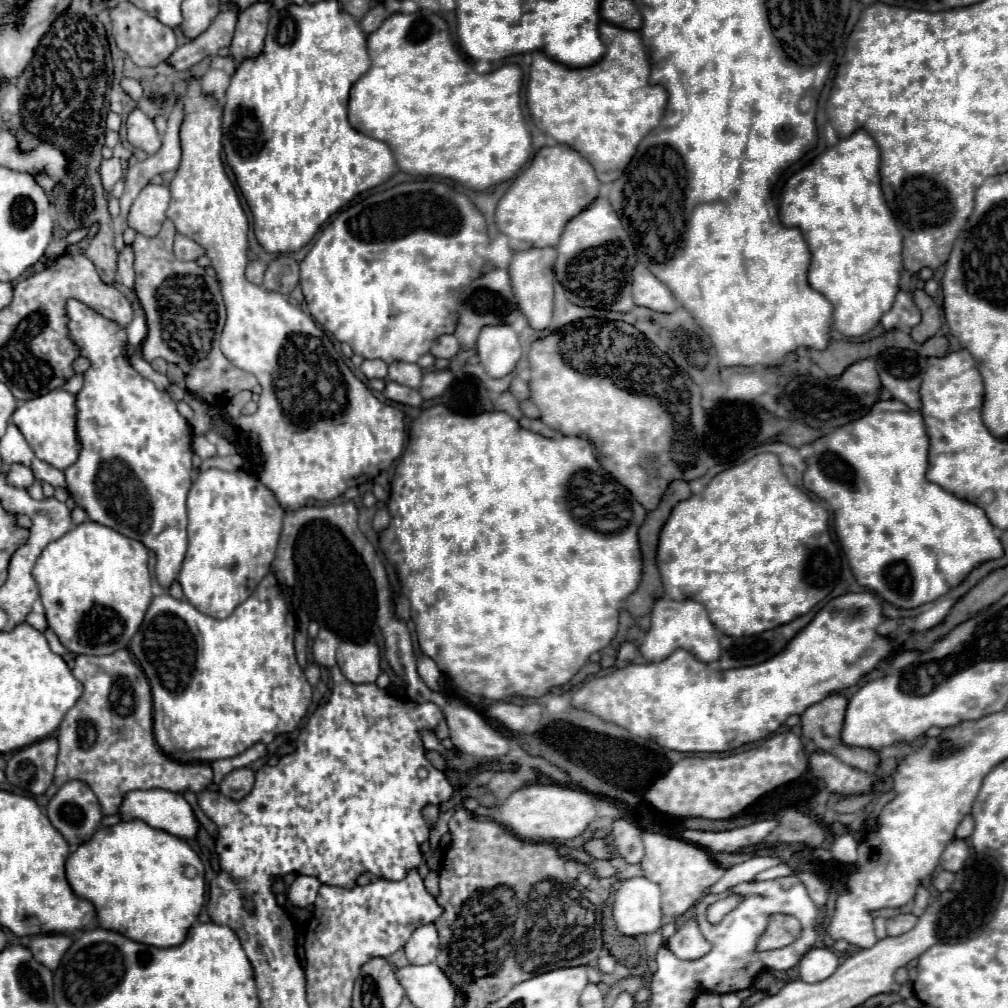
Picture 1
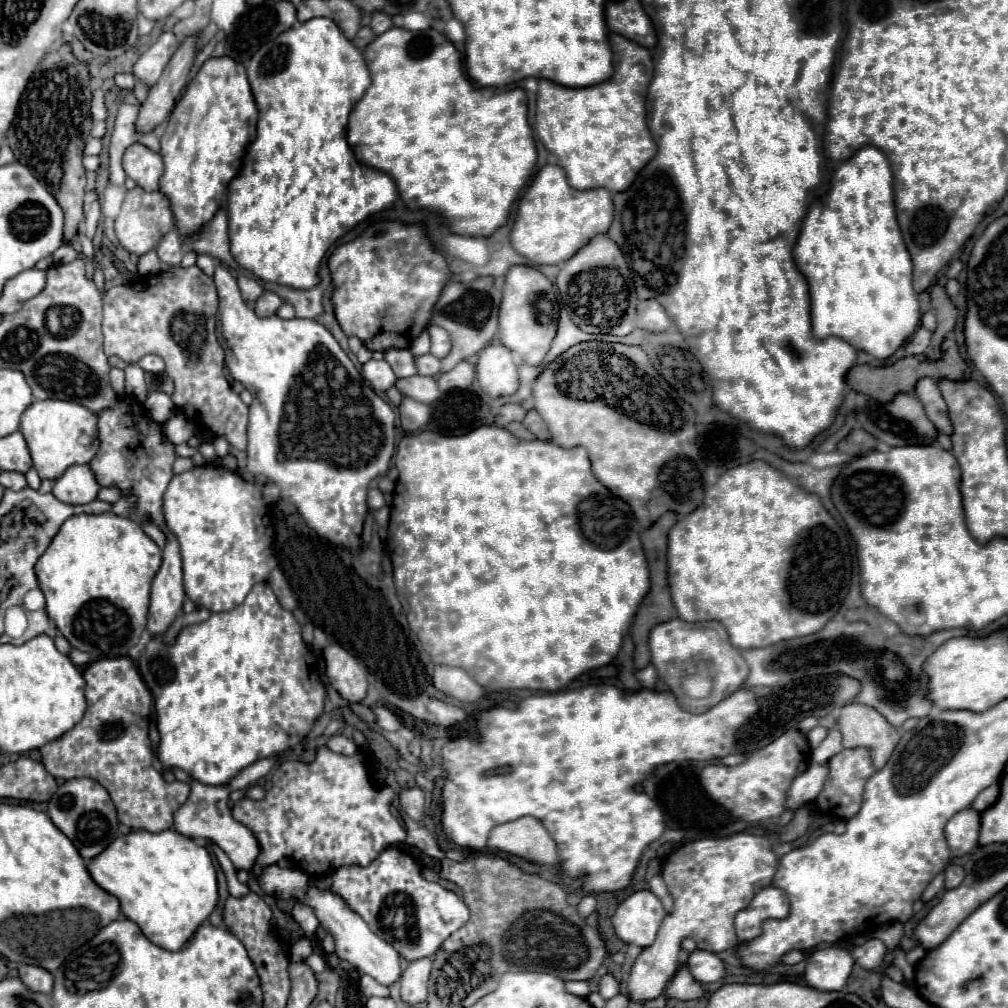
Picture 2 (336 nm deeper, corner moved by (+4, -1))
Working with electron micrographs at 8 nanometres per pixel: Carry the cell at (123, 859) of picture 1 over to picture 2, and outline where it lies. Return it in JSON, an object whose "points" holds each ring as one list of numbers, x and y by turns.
{"points":[[174,829,160,833,132,831,124,837,118,837,112,841,112,845,108,845,108,849,104,849,104,853,100,853,100,857,94,857,88,863,88,873,98,887,120,901,120,911,124,917,134,921,154,945,168,951,178,951,192,937,198,925,208,919,218,901,216,871,208,851,194,839,188,839]]}

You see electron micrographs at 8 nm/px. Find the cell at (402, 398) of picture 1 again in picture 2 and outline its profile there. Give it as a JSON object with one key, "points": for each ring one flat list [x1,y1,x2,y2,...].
{"points":[[402,397,402,403,398,409,400,409,400,421,404,431,418,431,430,419,430,405,424,405,410,397]]}

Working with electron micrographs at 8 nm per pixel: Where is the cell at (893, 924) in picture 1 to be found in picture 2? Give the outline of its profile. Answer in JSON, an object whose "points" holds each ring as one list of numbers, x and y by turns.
{"points":[[868,939,866,943,852,947,852,957,856,959,856,963,860,963,864,969,870,969,870,971,878,971,884,953,886,953,886,947,880,939]]}

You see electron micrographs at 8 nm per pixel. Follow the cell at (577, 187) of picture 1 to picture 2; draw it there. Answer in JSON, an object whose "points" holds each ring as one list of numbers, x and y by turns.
{"points":[[544,165,518,203,510,243,532,265,558,265,568,261,594,235,606,233,612,217,614,205,608,189,596,187,576,191,568,185,566,175,558,165]]}

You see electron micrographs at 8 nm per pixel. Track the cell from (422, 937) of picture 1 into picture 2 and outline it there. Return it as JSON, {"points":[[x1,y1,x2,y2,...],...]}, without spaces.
{"points":[[422,957,422,959,408,963,406,971,402,973,400,991,402,991,402,999,408,1005,416,1005,416,1003,426,1001,430,967,432,967,432,957]]}

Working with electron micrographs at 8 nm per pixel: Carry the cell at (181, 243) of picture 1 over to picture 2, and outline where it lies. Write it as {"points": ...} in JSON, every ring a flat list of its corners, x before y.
{"points":[[170,231,162,237,162,241,158,243,158,257,162,263,166,265,180,265,182,261,182,241,180,241,180,235,176,231]]}

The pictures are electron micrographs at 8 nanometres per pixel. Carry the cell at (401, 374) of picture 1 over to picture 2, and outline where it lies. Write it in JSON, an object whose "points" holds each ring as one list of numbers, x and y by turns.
{"points":[[424,375,404,377,404,379,396,381,396,387,402,395,408,395,408,397,412,397,416,401,424,401,424,403,432,403,440,397,434,377,424,377]]}

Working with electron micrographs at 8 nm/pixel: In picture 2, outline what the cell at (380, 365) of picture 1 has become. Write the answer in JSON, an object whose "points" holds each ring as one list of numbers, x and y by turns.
{"points":[[370,359,368,363,364,363,362,367,362,375,364,379,372,385,374,391,386,391,388,387,392,387,396,383,396,375,392,371,392,367,386,361,376,361]]}

